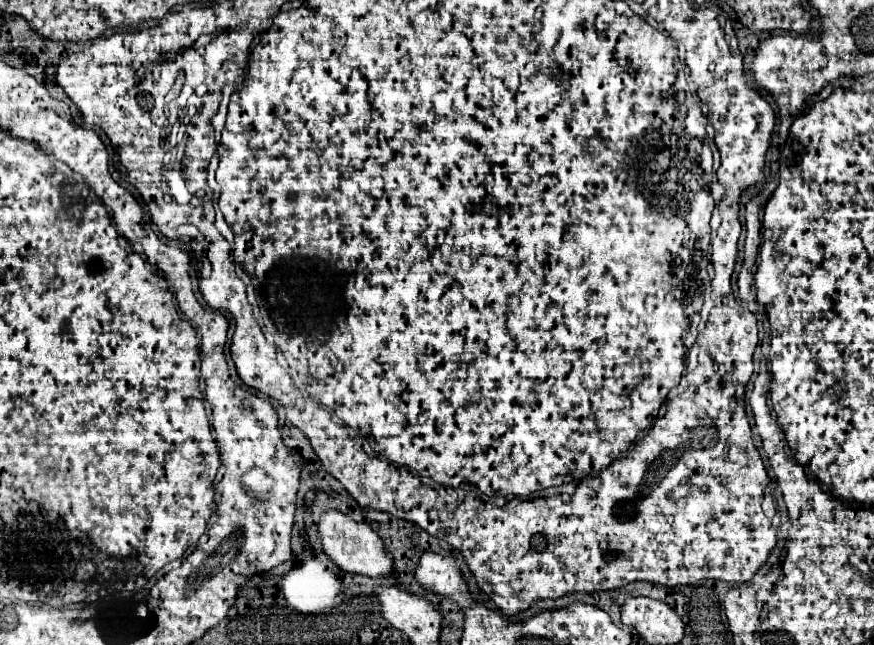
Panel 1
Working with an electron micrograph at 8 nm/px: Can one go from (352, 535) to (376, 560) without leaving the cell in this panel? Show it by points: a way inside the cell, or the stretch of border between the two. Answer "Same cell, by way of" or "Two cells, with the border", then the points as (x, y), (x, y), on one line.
Same cell, by way of (370, 541)

